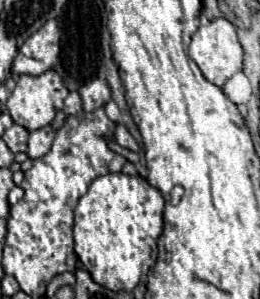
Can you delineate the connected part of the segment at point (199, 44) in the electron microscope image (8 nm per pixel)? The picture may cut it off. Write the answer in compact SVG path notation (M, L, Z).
M225 18L199 26L191 38L189 56L209 82L223 86L237 70L241 70L243 48L237 40L235 26Z

